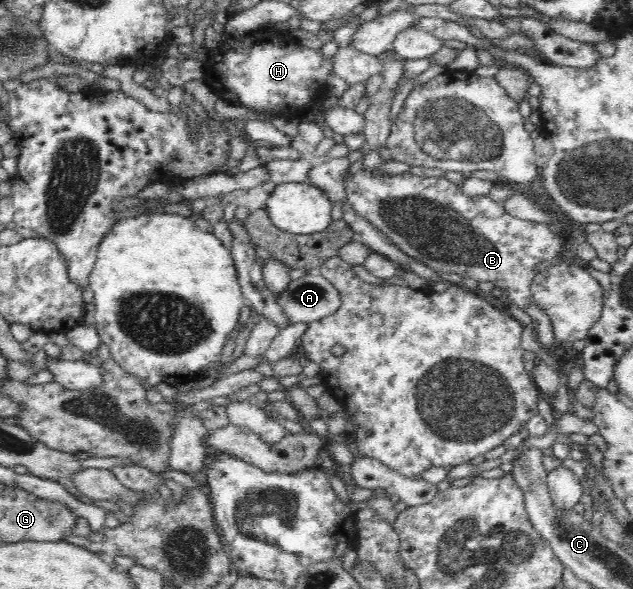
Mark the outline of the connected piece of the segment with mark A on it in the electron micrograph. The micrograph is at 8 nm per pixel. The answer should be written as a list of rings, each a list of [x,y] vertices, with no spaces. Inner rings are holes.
[[[315,271],[292,280],[282,294],[274,294],[274,299],[290,319],[290,324],[320,320],[334,314],[342,304],[338,289]]]

